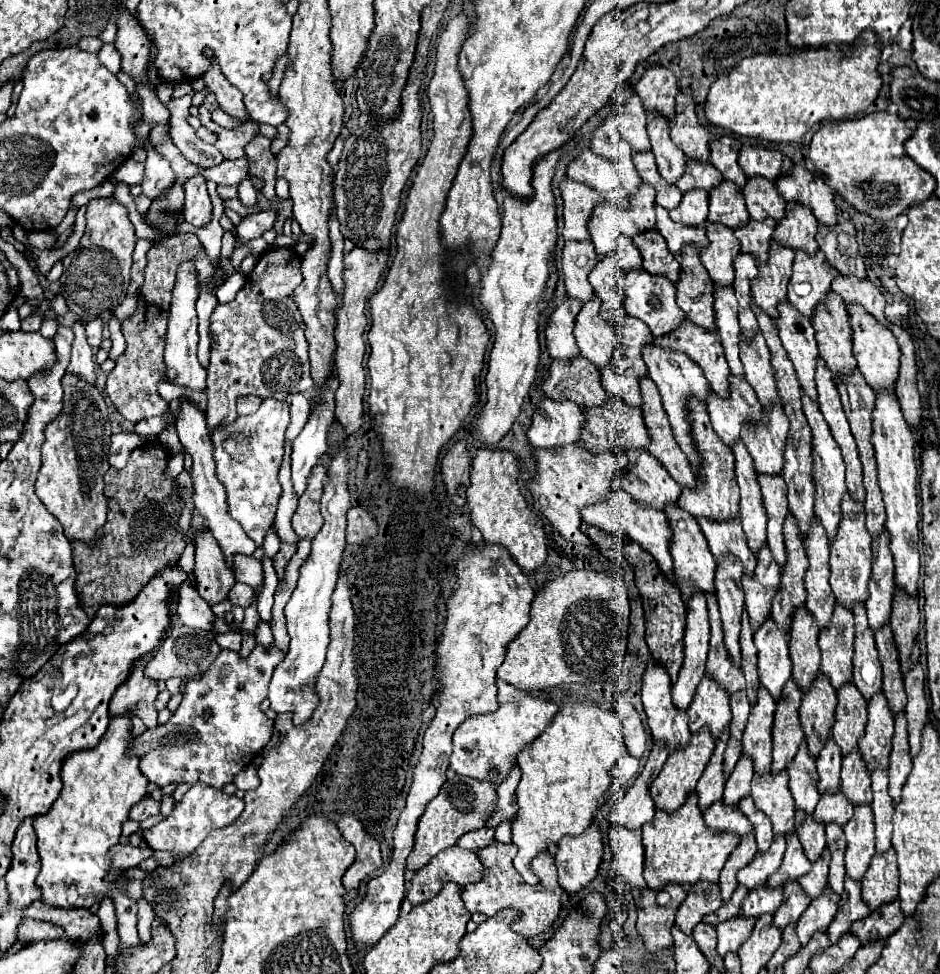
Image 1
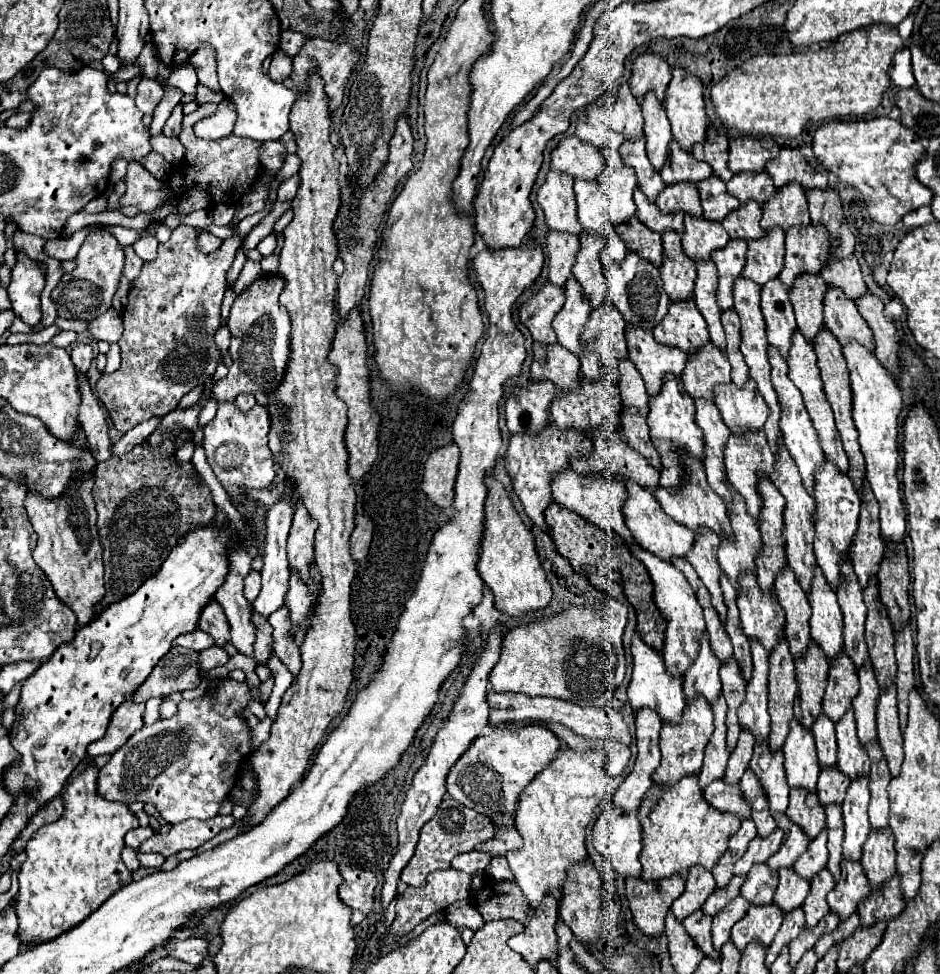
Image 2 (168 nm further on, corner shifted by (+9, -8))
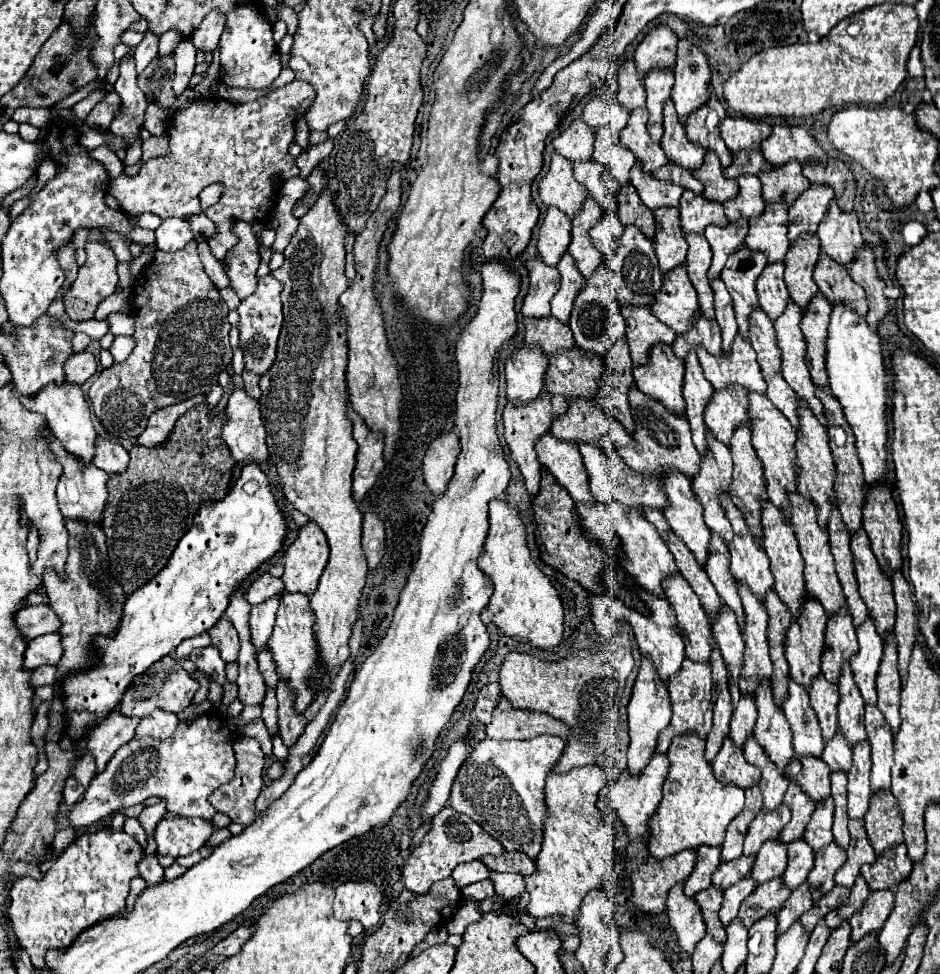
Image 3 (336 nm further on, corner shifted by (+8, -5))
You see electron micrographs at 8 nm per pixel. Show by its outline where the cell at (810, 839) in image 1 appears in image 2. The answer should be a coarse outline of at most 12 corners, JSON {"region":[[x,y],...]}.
{"region":[[790,789],[786,815],[814,839],[826,827],[816,789]]}

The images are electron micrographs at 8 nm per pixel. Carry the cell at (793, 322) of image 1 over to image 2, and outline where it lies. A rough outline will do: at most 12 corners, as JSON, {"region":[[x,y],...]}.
{"region":[[778,277],[762,287],[768,343],[790,349],[796,331],[788,287]]}

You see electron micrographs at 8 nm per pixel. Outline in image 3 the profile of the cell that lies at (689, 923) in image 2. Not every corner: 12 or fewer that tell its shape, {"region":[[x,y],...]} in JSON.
{"region":[[715,886],[695,896],[707,934],[723,944],[725,928],[717,912],[723,892]]}

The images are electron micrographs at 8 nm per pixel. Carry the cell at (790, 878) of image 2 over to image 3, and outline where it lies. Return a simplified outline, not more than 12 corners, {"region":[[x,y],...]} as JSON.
{"region":[[805,840],[789,844],[783,884],[799,888],[813,868],[813,850]]}

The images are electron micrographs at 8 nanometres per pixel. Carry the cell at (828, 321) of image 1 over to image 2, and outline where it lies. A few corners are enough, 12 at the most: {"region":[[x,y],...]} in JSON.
{"region":[[802,273],[790,303],[798,329],[812,343],[824,327],[820,275]]}

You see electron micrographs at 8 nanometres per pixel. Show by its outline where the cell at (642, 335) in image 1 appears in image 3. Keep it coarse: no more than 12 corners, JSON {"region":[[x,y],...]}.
{"region":[[605,266],[577,296],[569,326],[587,356],[625,338]]}

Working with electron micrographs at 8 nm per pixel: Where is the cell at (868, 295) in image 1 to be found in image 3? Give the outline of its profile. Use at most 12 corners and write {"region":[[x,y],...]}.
{"region":[[837,202],[817,230],[821,252],[849,268],[865,244],[855,212]]}

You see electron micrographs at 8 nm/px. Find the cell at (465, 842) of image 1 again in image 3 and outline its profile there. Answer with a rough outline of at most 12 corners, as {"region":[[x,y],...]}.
{"region":[[481,860],[459,864],[453,876],[463,888],[471,882],[489,878]]}

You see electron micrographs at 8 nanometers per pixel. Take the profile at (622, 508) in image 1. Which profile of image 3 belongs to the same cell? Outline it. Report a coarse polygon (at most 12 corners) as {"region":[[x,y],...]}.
{"region":[[545,434],[535,444],[541,466],[575,502],[595,504],[575,444]]}

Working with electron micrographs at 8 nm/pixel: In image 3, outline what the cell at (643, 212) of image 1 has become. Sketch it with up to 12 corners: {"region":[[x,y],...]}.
{"region":[[611,126],[597,130],[593,160],[619,186],[631,182],[637,162]]}

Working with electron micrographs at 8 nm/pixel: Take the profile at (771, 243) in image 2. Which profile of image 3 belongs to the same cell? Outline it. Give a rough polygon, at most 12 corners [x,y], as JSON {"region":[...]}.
{"region":[[787,206],[751,220],[745,244],[767,262],[789,250]]}

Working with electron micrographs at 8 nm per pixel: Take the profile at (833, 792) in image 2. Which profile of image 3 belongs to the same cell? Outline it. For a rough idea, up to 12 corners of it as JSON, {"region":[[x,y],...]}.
{"region":[[841,732],[825,744],[821,760],[831,772],[851,770],[851,746]]}

